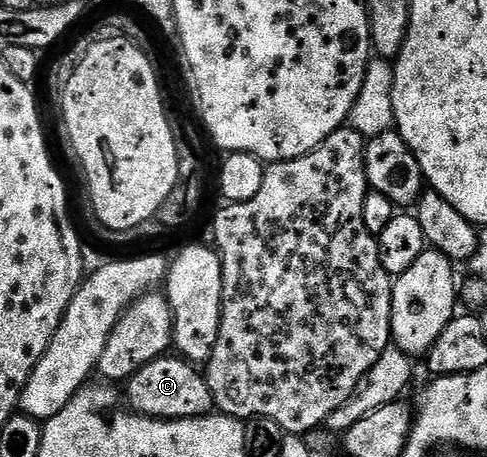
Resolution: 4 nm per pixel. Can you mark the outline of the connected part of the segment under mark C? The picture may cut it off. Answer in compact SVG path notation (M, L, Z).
M175 354L158 356L140 370L132 374L131 379L125 384L125 404L132 412L141 416L152 416L155 420L193 420L208 415L207 411L215 408L215 399L207 385L206 375L196 365L180 358Z

